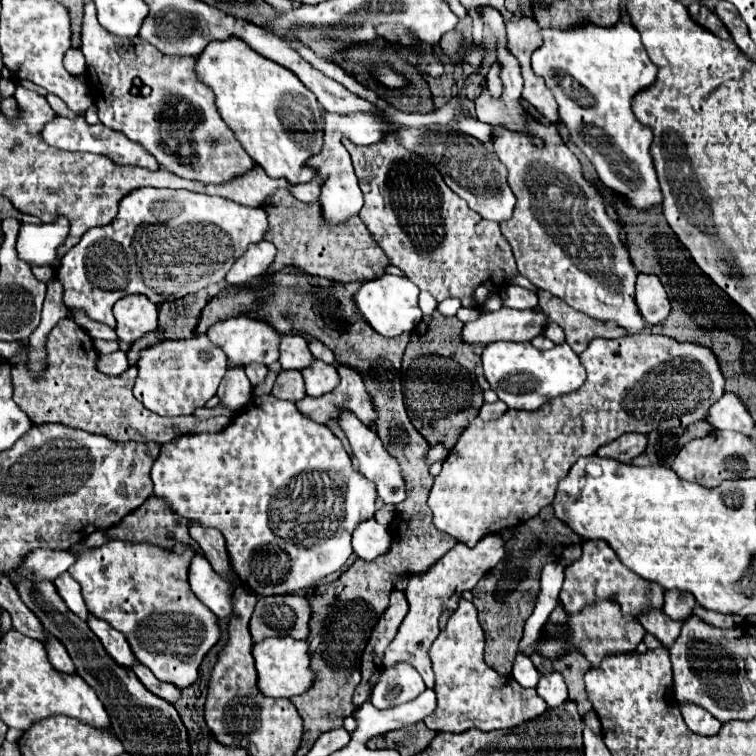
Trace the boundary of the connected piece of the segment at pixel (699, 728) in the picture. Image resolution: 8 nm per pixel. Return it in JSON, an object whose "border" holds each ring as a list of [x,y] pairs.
{"border":[[[679,703],[679,711],[681,711],[687,727],[693,733],[699,733],[699,735],[715,735],[721,729],[721,723],[709,711],[701,709],[699,705]]]}

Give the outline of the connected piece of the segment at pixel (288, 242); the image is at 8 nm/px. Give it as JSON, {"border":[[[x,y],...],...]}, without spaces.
{"border":[[[279,189],[279,193],[271,195],[265,201],[265,209],[271,221],[271,229],[267,231],[265,239],[277,247],[277,255],[271,265],[271,269],[275,271],[287,265],[295,265],[311,275],[351,283],[357,279],[377,279],[389,265],[383,249],[379,249],[379,245],[371,241],[371,235],[367,233],[367,227],[359,221],[359,217],[353,217],[343,225],[327,227],[323,225],[319,203],[303,203],[291,197],[287,189]]]}

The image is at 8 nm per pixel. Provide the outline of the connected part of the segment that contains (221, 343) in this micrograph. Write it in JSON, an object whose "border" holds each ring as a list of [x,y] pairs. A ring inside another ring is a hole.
{"border":[[[231,317],[231,319],[219,321],[207,331],[207,337],[213,345],[223,349],[223,353],[227,355],[227,359],[233,367],[245,367],[249,363],[271,365],[279,359],[279,353],[277,353],[279,333],[275,329],[271,329],[271,325],[265,325],[265,323],[249,319],[249,317]]]}

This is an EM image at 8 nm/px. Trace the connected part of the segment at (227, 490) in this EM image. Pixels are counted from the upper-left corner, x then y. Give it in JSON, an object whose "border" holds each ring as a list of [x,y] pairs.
{"border":[[[273,395],[253,397],[251,403],[243,411],[239,411],[239,415],[221,433],[185,435],[185,437],[177,437],[175,441],[169,441],[167,445],[163,445],[161,455],[155,461],[155,465],[153,465],[151,479],[153,479],[153,485],[155,485],[153,493],[159,499],[165,499],[175,513],[179,513],[181,517],[187,517],[189,521],[197,521],[203,527],[215,527],[215,529],[219,529],[223,533],[235,573],[257,595],[287,595],[287,593],[295,593],[299,589],[307,589],[307,587],[315,585],[317,581],[321,581],[329,573],[341,569],[345,565],[345,561],[349,559],[349,555],[353,553],[353,549],[351,549],[351,533],[353,533],[353,529],[361,521],[373,517],[375,511],[377,511],[377,505],[375,505],[377,503],[377,489],[375,489],[375,485],[369,479],[365,479],[357,469],[353,469],[353,463],[349,461],[349,455],[343,449],[341,441],[325,425],[315,423],[309,417],[301,415],[295,409],[295,403],[275,399]]]}

